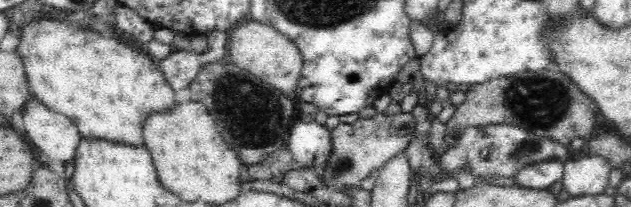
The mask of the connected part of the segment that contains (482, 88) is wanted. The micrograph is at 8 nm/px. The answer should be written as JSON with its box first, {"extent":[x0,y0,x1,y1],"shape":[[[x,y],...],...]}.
{"extent":[444,68,596,148],"shape":[[[557,68],[547,71],[518,72],[511,76],[497,77],[484,83],[471,85],[465,101],[457,106],[452,118],[444,125],[447,140],[470,129],[485,126],[507,125],[527,129],[537,139],[551,138],[566,148],[573,138],[589,138],[595,128],[596,108],[567,75]]]}

